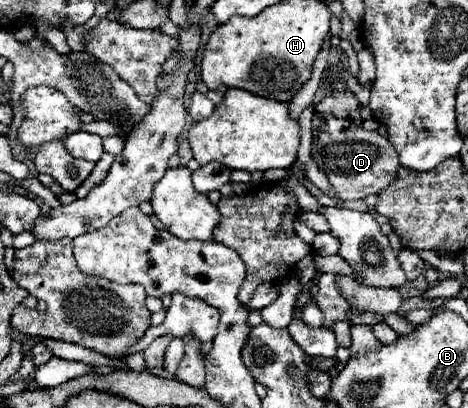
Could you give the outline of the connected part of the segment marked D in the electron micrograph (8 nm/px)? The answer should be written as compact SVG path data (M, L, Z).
M326 115L326 127L320 131L318 143L312 147L312 157L318 163L320 171L326 173L330 183L334 185L336 195L342 201L364 199L366 195L380 193L388 187L398 173L400 161L392 143L382 137L378 131L366 131L352 119L340 121L334 115Z

